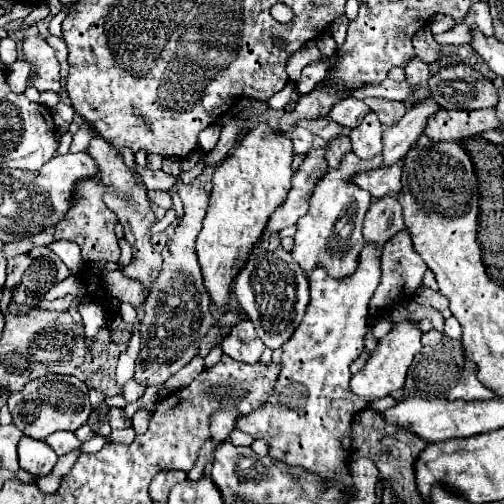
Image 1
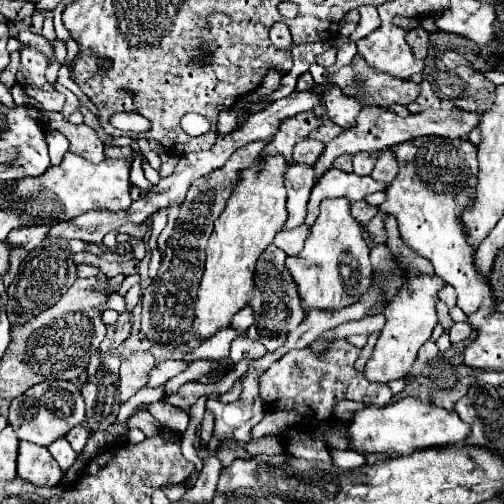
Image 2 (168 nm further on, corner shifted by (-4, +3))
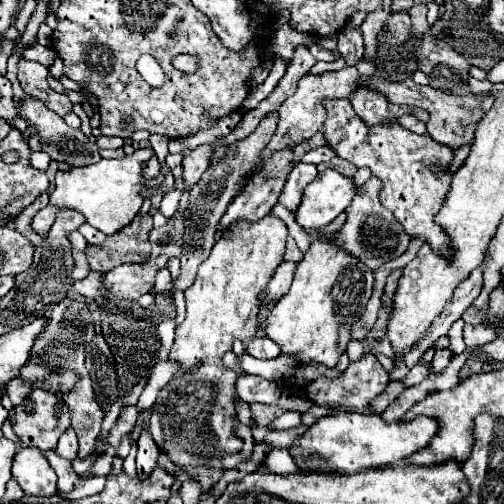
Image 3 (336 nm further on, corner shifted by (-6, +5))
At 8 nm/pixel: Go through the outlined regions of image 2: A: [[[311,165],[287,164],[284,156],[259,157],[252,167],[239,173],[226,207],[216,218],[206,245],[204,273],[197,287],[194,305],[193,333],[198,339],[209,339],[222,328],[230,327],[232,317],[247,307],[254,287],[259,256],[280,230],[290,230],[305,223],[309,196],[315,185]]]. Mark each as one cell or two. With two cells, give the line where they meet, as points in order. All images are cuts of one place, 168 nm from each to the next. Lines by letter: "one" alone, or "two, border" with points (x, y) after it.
A: two, border (289, 164), (284, 176), (287, 217), (281, 229)

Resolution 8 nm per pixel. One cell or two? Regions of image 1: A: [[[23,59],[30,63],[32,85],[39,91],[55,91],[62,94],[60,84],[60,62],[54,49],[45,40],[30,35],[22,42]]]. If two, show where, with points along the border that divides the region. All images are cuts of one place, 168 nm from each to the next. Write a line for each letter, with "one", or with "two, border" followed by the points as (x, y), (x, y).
A: one

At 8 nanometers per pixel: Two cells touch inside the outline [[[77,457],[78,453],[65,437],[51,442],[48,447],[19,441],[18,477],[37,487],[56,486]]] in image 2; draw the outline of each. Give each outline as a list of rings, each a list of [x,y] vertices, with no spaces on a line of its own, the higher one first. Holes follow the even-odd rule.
[[[65,437],[51,442],[47,448],[54,457],[54,460],[56,460],[57,464],[63,470],[63,473],[66,473],[66,470],[77,460],[78,453],[73,451],[73,448]]]
[[[19,441],[17,457],[18,477],[37,487],[52,487],[63,478],[63,470],[47,447]]]

